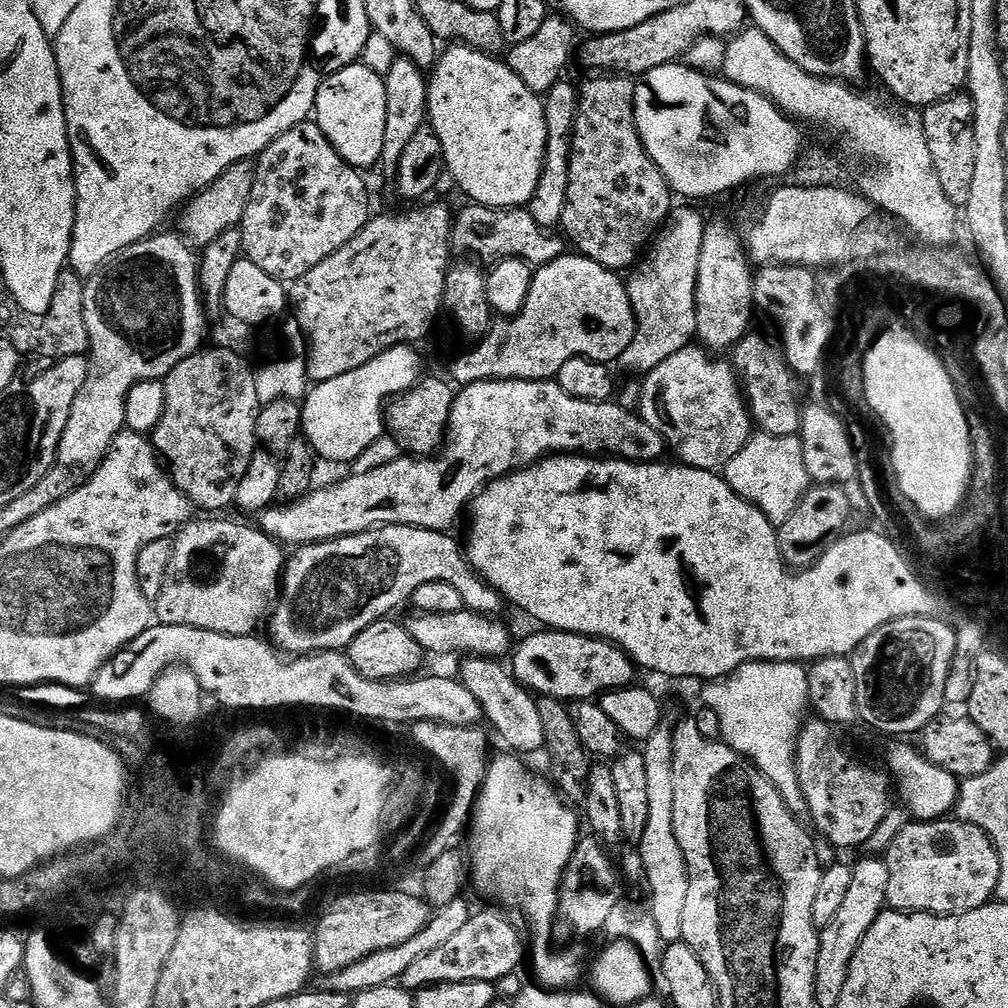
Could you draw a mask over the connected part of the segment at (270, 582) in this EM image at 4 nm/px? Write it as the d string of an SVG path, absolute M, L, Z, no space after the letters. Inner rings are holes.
M193 518L176 533L172 540L172 553L170 554L170 570L166 570L166 586L162 586L162 594L154 602L154 616L161 624L173 624L174 626L198 626L202 630L214 630L218 634L230 634L231 636L251 636L257 631L260 623L265 623L270 609L274 604L274 597L282 587L282 577L286 563L286 552L273 537L268 536L259 527L251 528L248 524L239 524L236 520L220 520L224 518Z

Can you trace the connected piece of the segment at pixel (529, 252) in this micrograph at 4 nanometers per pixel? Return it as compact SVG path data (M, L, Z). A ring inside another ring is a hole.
M473 203L467 207L458 212L454 220L452 243L457 253L469 252L472 255L469 257L480 262L525 259L533 266L549 264L565 255L565 237L534 222L531 211L524 208L487 208L484 204Z

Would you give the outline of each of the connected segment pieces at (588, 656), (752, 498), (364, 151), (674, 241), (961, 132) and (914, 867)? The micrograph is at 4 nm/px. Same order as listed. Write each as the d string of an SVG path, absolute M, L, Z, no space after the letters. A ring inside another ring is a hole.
M536 630L533 636L515 645L510 671L523 688L533 694L553 696L565 702L596 700L616 688L631 688L637 683L638 665L623 648L610 640L582 636L578 632Z
M777 436L776 444L772 440L760 440L760 448L749 440L752 448L745 446L748 452L742 450L744 460L736 461L736 464L729 462L727 465L736 468L736 476L728 483L739 496L755 504L773 526L779 526L794 514L794 510L800 505L801 498L810 487L806 462L804 461L804 441L799 444L792 444L792 436ZM744 468L748 468L748 476L744 476Z
M357 62L328 77L318 90L314 122L351 168L365 170L381 163L386 142L384 77Z
M677 207L656 233L646 255L635 265L633 276L627 277L628 297L636 315L636 333L622 357L626 371L653 372L666 362L666 358L693 343L696 336L698 258L702 258L705 227L706 219L698 209Z
M967 94L947 96L945 100L929 104L923 109L922 123L926 142L930 146L930 158L934 162L938 182L942 182L942 190L946 190L946 198L950 198L950 202L957 206L967 205L970 198L970 186L974 182L974 157L978 151L978 146L974 146L974 102Z
M941 818L927 822L905 823L904 829L892 839L892 845L886 849L886 859L888 869L890 870L887 907L898 912L930 912L933 916L955 916L962 912L969 912L989 903L996 896L996 887L1000 881L1000 859L998 858L998 850L996 849L995 842L978 826L965 824L959 818Z

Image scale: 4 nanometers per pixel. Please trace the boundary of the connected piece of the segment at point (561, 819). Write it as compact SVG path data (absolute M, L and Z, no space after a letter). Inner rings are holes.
M493 755L488 774L484 777L484 787L476 797L474 811L470 816L472 824L472 860L470 856L470 880L476 883L478 891L493 896L501 905L517 904L528 919L530 936L530 960L535 983L549 990L572 990L580 980L580 956L576 952L555 952L552 949L552 923L558 920L560 910L560 885L577 841L582 836L582 820L576 817L571 803L562 799L561 793L547 779L535 776L521 757Z

